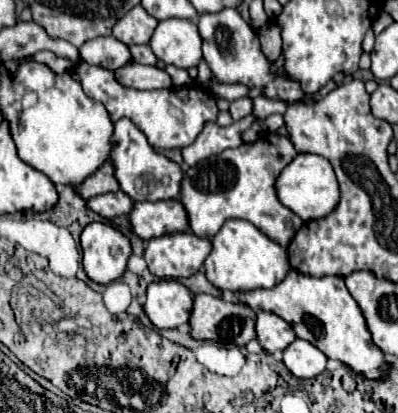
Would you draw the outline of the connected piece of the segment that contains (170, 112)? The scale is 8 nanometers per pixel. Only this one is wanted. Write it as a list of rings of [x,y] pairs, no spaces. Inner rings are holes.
[[[81,62],[75,72],[85,94],[101,102],[107,108],[113,122],[121,118],[133,120],[133,124],[147,136],[149,144],[155,150],[189,146],[201,132],[203,124],[215,122],[217,118],[215,96],[203,86],[169,88],[169,90],[135,90],[135,88],[125,88],[121,82],[117,82],[113,70],[101,66],[91,66]]]

